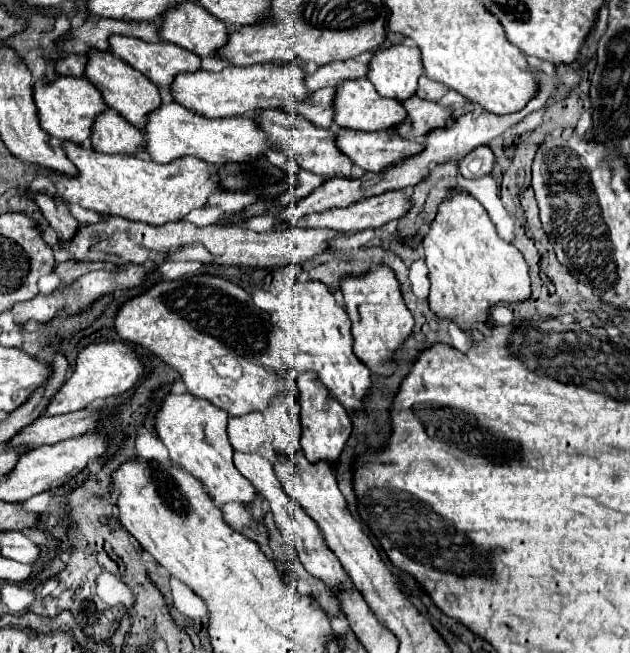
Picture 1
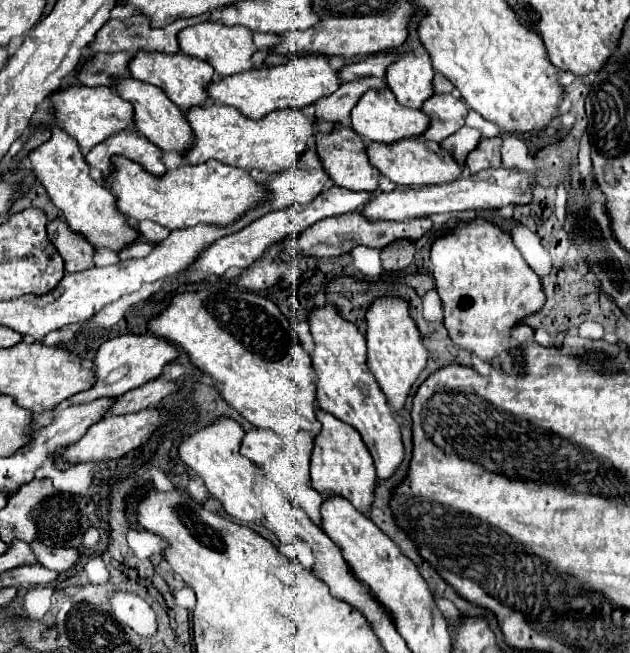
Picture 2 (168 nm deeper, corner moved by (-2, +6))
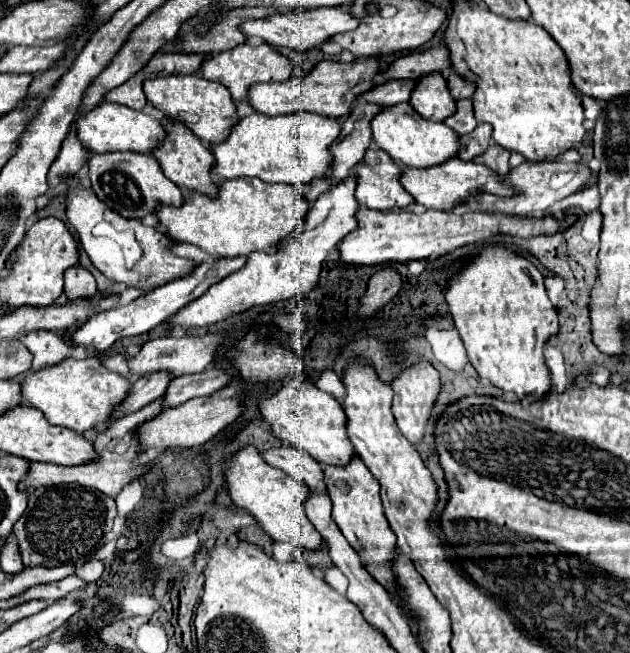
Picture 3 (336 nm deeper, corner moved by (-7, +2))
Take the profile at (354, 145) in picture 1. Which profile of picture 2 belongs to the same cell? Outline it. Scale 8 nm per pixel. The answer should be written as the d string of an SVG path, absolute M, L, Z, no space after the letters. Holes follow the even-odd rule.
M411 138L411 140L401 140L399 144L371 144L367 150L371 156L371 164L379 168L383 176L387 176L391 182L397 186L413 186L413 184L445 184L461 178L465 166L455 162L455 158L445 152L437 142L429 142L423 138Z

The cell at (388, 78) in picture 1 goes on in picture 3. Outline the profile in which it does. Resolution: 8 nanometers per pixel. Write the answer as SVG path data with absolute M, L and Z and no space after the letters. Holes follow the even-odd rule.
M440 72L420 76L420 80L416 80L410 104L422 118L430 122L442 122L456 110L456 102L450 96L446 80L442 78Z

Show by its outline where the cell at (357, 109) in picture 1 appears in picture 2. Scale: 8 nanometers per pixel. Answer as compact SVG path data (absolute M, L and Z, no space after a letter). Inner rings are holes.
M391 90L387 92L369 92L359 100L359 104L351 112L351 128L363 136L367 142L379 142L379 144L395 144L405 138L421 136L429 128L429 118L421 110L413 108L403 108Z

